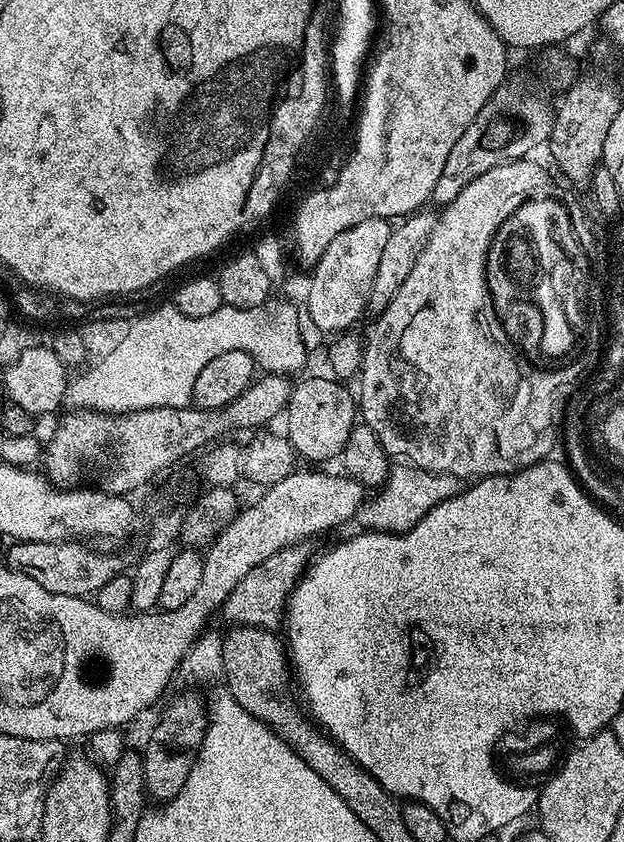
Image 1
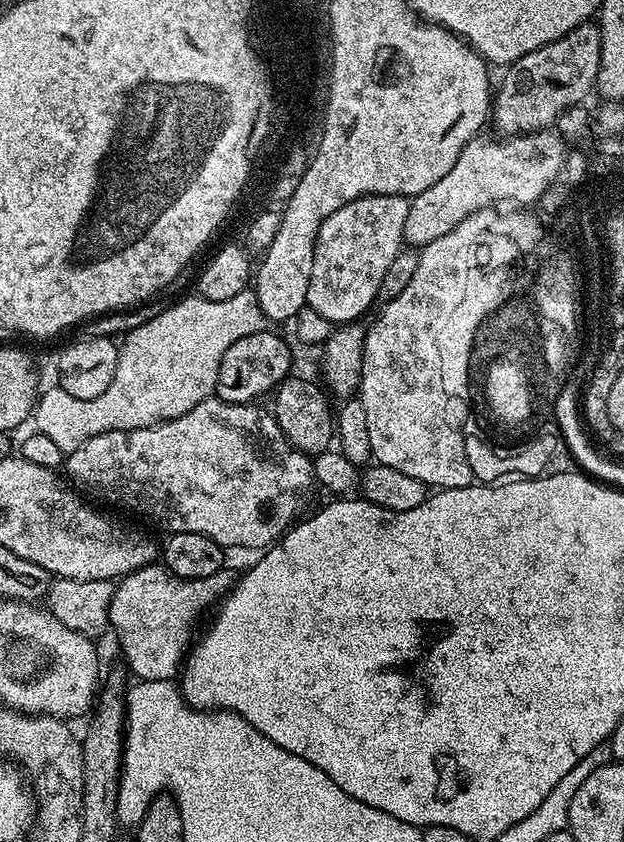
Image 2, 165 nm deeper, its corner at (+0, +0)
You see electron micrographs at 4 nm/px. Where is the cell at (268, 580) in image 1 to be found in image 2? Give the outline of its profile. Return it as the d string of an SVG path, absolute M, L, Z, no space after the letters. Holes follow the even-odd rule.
M153 562L134 570L115 585L108 622L111 631L116 631L123 663L137 681L172 680L181 671L194 640L192 631L196 623L211 604L219 605L238 579L237 573L228 571L184 580L163 563Z

